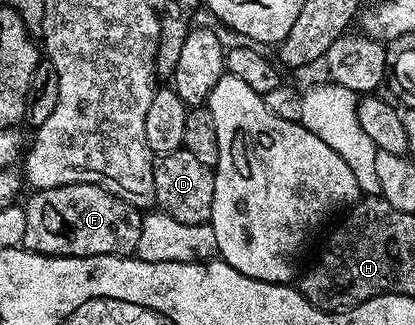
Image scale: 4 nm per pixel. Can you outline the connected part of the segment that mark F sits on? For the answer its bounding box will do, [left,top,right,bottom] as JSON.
[23,183,142,259]

